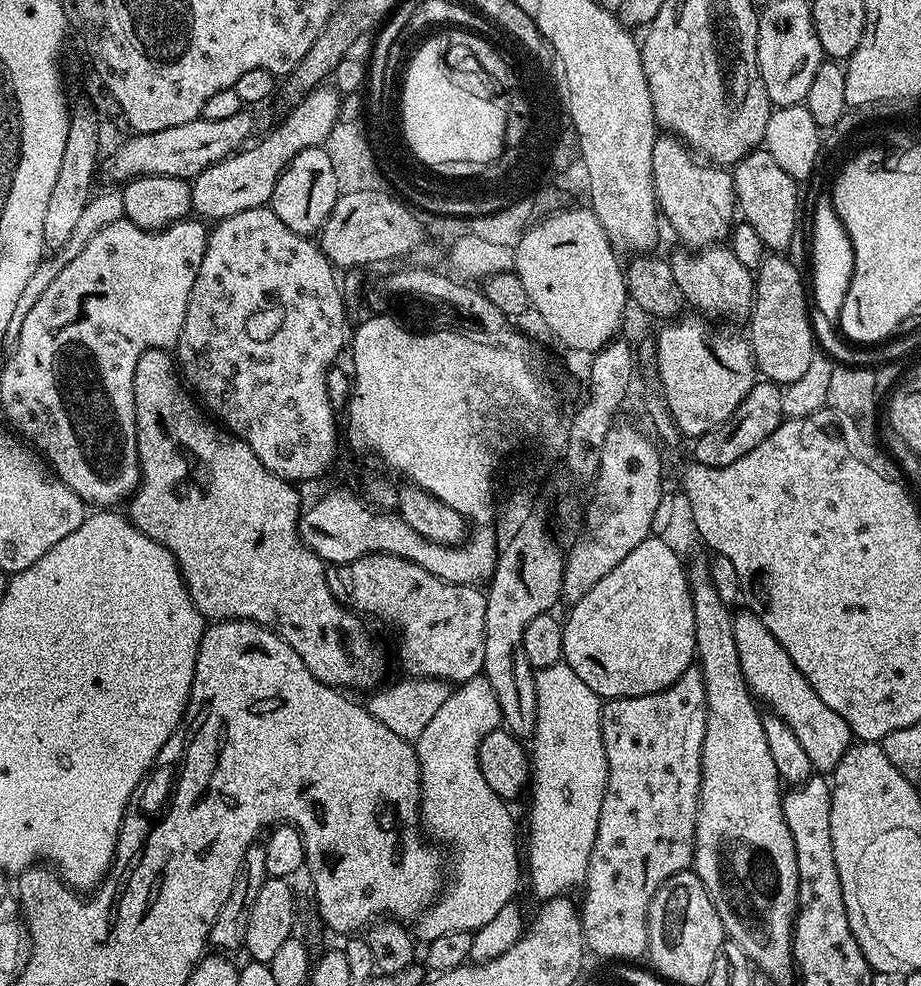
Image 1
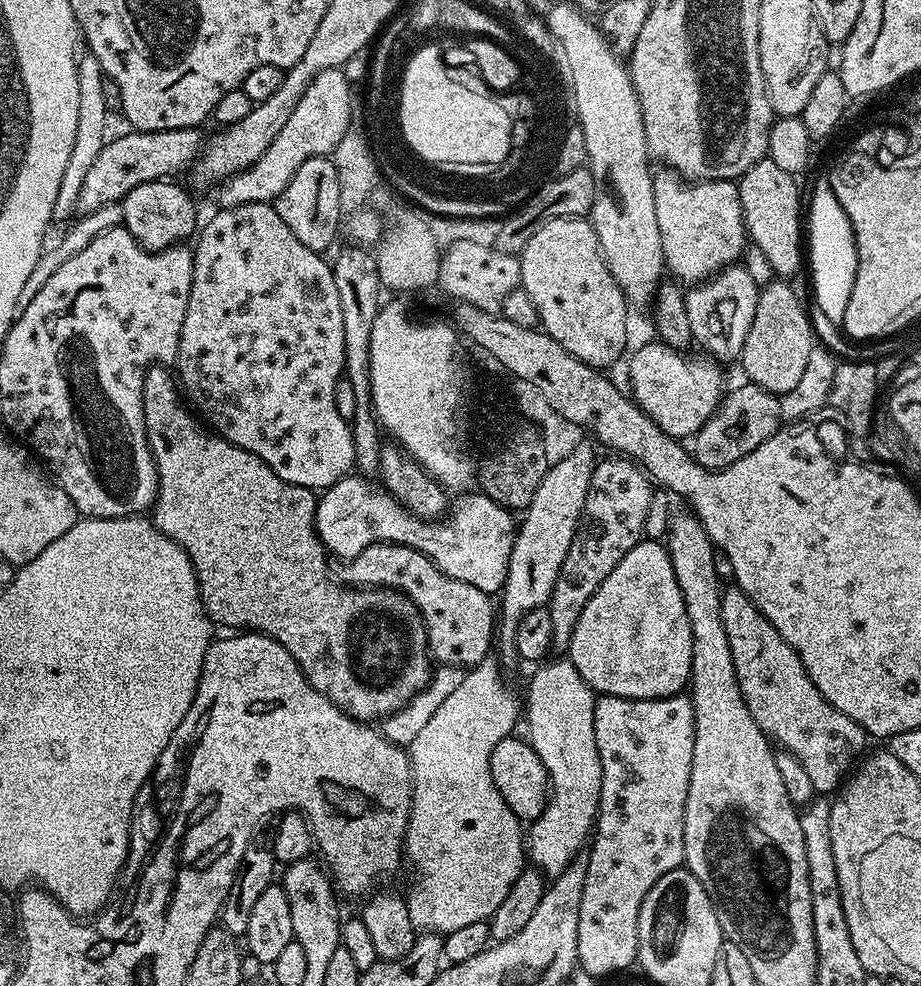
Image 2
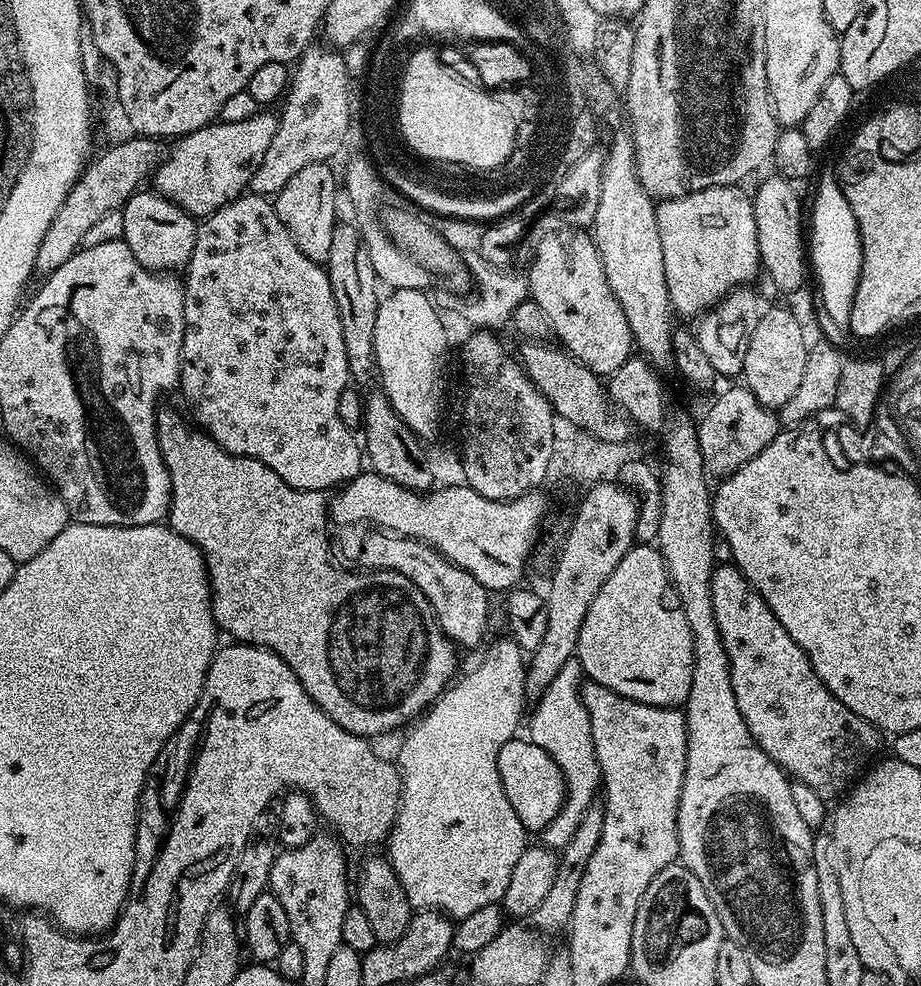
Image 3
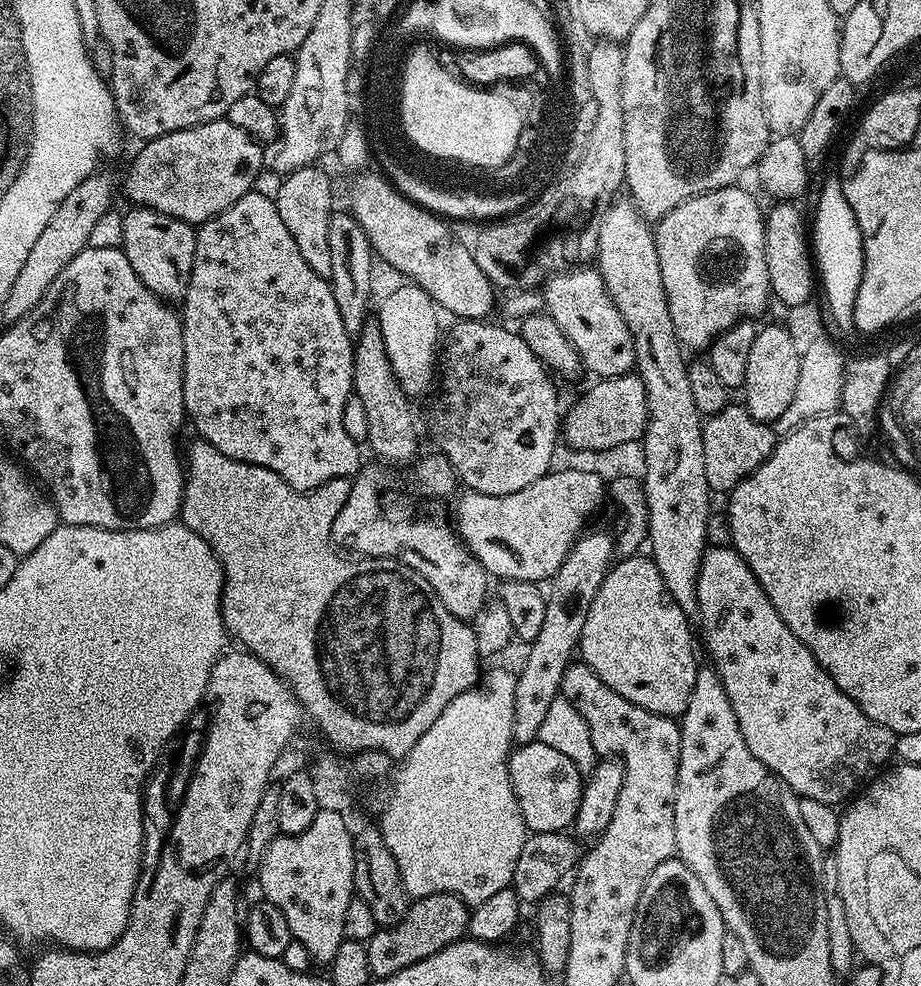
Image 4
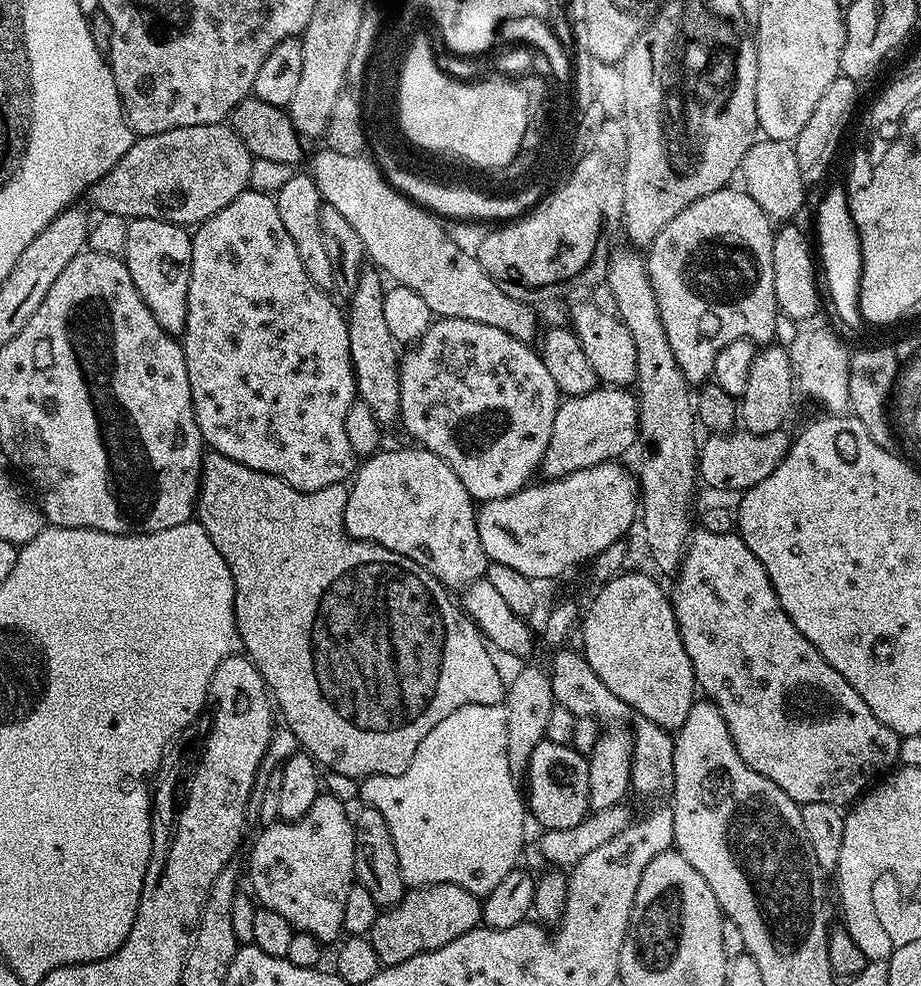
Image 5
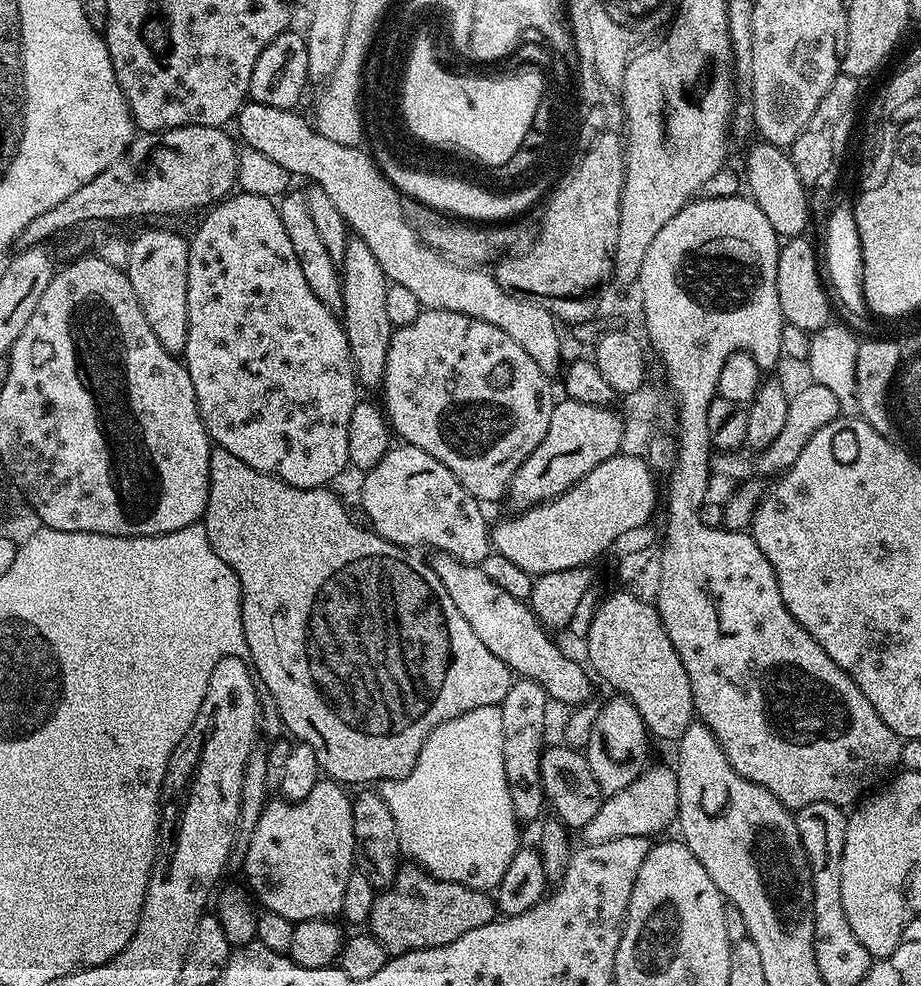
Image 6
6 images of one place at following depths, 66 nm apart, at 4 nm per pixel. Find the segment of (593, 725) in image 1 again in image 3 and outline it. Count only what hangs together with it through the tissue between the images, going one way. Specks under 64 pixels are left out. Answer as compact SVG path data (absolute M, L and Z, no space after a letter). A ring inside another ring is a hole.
M573 658L558 670L554 682L546 686L546 690L535 701L532 712L532 721L528 724L527 735L531 743L542 746L564 775L564 805L558 810L554 822L545 826L542 839L547 847L553 850L563 850L566 842L574 838L574 830L578 830L578 822L582 822L582 814L593 807L598 789L602 784L600 763L594 750L594 734L590 734L590 714L586 714L586 706L580 697L582 687L582 669L579 660ZM532 735L532 736L531 736ZM597 787L597 788L596 788Z

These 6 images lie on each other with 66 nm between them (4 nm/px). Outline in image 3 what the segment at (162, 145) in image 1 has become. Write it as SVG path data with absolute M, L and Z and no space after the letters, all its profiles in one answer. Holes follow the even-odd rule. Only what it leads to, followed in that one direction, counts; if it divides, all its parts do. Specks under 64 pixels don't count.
M129 138L113 143L108 149L85 167L76 180L76 185L66 194L58 214L54 214L54 222L50 222L50 230L42 238L42 246L36 251L36 272L47 274L58 270L58 266L73 256L83 245L86 232L104 215L119 212L124 203L132 197L132 193L141 187L144 179L162 159L162 148L152 138Z

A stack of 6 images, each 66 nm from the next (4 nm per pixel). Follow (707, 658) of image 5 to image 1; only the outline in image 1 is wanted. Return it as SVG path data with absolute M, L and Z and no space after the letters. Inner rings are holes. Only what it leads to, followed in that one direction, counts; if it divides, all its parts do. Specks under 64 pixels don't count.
M747 610L737 611L733 615L732 625L734 626L734 646L738 646L738 662L742 666L742 674L746 678L748 689L752 691L753 697L771 715L782 718L782 722L786 722L786 726L790 726L790 730L794 732L798 742L802 742L802 746L806 746L806 754L810 754L810 762L817 773L831 774L838 766L842 754L846 754L846 750L854 743L850 726L846 726L846 718L842 718L842 714L834 714L834 710L830 710L830 706L826 706L826 702L822 702L822 698L818 698L818 694L814 694L814 686L810 686L810 682L806 682L806 678L802 678L798 666L794 666L794 662L790 662L790 654L786 654L786 650L782 650L778 638L774 638L774 634L770 634L770 630L766 630L766 626L762 626L762 622L756 615Z

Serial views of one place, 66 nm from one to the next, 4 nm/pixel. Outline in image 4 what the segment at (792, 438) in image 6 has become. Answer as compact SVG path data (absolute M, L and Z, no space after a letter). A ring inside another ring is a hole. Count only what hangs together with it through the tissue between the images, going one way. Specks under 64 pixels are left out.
M729 403L716 416L703 421L702 458L706 466L706 482L713 493L731 493L750 473L758 470L774 451L774 428L772 424L763 424L739 403Z

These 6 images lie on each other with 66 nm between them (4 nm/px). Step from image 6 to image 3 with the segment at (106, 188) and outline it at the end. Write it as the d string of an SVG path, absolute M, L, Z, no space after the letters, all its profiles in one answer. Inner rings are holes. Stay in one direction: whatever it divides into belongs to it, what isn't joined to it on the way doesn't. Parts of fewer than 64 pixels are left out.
M260 110L251 120L243 120L242 122L213 122L206 125L205 128L194 130L188 136L179 137L175 141L176 144L172 149L167 149L166 155L161 159L160 163L154 169L154 180L156 176L156 184L154 184L155 191L159 192L161 196L167 198L170 202L177 204L182 210L186 210L191 216L197 218L207 218L213 212L217 212L222 206L226 206L231 200L237 200L239 196L245 195L249 191L254 174L258 170L258 166L262 166L262 158L266 158L266 150L270 150L270 142L276 133L276 125L278 123L278 116L272 110Z

